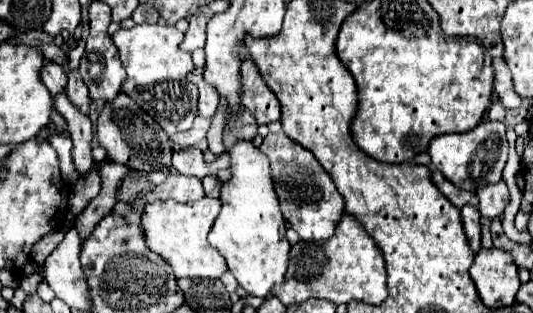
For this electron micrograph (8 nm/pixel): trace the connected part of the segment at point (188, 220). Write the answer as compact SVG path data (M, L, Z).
M205 197L195 203L177 203L173 199L153 203L141 223L145 227L147 247L157 251L173 269L177 277L201 277L219 279L227 271L227 263L221 253L207 243L207 235L221 211L219 197Z

